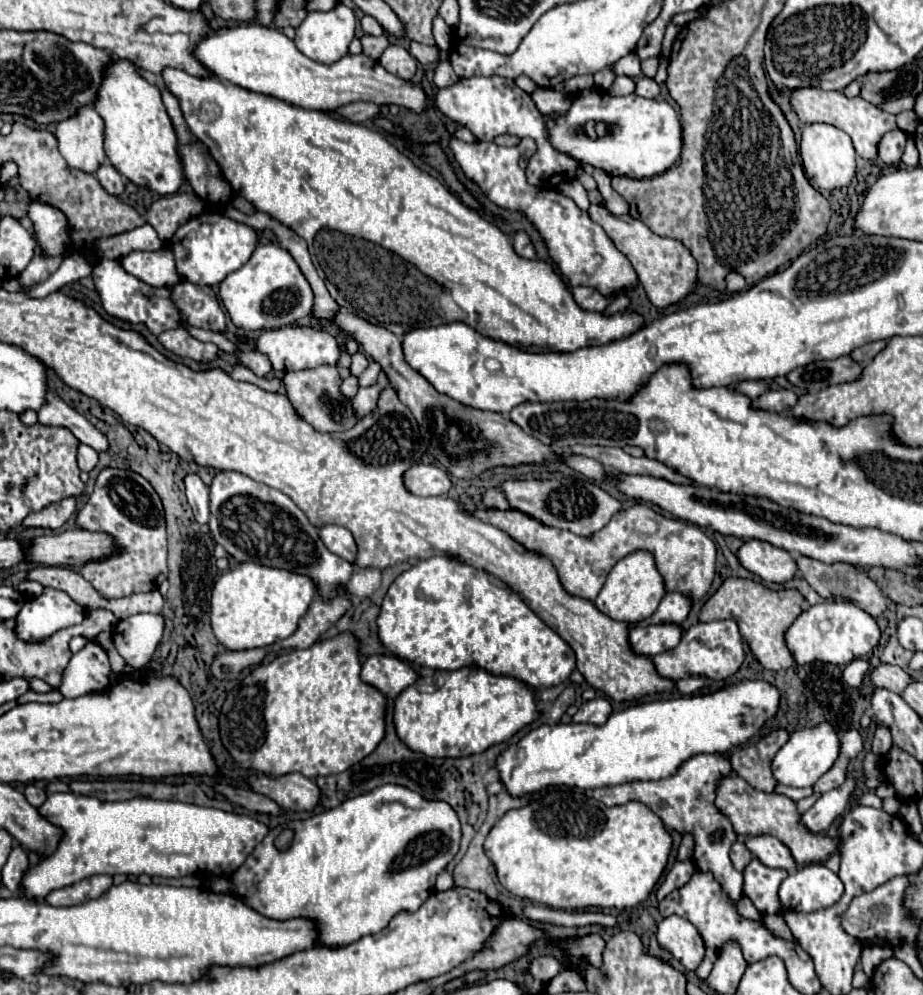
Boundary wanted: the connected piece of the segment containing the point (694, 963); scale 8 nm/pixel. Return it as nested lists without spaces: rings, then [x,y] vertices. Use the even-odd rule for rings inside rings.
[[[678,915],[664,917],[656,935],[660,947],[670,951],[670,955],[678,959],[688,971],[694,971],[700,965],[704,957],[704,941],[690,921]]]

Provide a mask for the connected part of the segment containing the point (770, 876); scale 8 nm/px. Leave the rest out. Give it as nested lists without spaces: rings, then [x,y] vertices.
[[[752,859],[744,869],[744,895],[754,903],[762,915],[782,913],[782,903],[778,897],[778,887],[786,879],[784,869],[772,869]]]

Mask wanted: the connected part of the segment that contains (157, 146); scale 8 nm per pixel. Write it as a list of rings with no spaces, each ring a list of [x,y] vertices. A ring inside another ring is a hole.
[[[118,59],[106,67],[106,79],[98,91],[94,109],[106,125],[106,155],[112,167],[138,187],[166,197],[176,195],[184,185],[184,163],[180,159],[180,143],[176,129],[164,109],[158,87],[150,85],[132,61]]]

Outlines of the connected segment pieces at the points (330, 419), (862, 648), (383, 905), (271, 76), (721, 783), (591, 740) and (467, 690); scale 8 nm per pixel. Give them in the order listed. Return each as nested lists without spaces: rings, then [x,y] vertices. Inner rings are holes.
[[[322,365],[316,369],[308,371],[292,371],[284,375],[284,385],[286,385],[286,395],[298,415],[306,419],[314,429],[322,433],[336,433],[336,431],[346,431],[356,425],[354,419],[354,409],[346,399],[340,395],[340,377],[338,369],[332,365]],[[346,403],[346,405],[344,405]]]
[[[826,601],[808,607],[786,631],[786,643],[798,665],[810,661],[824,661],[834,665],[846,665],[856,657],[868,655],[880,641],[880,629],[876,619],[850,601]]]
[[[382,785],[382,787],[376,787],[374,791],[366,793],[366,795],[358,795],[354,799],[348,799],[344,801],[342,805],[338,805],[336,809],[330,809],[330,811],[324,811],[320,815],[314,815],[306,821],[288,821],[276,829],[272,829],[262,843],[256,845],[256,849],[248,855],[248,859],[244,861],[244,865],[230,877],[230,893],[232,895],[240,895],[240,899],[252,907],[254,911],[258,911],[260,915],[264,917],[270,917],[270,919],[278,919],[278,921],[284,921],[284,919],[296,919],[296,917],[302,917],[302,919],[310,919],[314,925],[316,925],[316,945],[322,945],[322,947],[346,947],[354,941],[358,941],[360,937],[364,935],[372,935],[372,933],[378,933],[382,931],[392,917],[396,917],[398,913],[402,911],[408,911],[408,913],[414,913],[420,909],[420,905],[430,897],[430,893],[434,891],[434,881],[436,881],[436,875],[454,859],[454,855],[458,853],[458,847],[460,847],[460,823],[458,823],[458,817],[454,815],[454,809],[448,805],[448,803],[430,803],[426,799],[422,799],[418,793],[406,789],[406,787],[398,787],[398,785]],[[282,829],[292,829],[294,831],[294,841],[290,845],[290,849],[286,851],[278,851],[274,847],[274,839],[278,837],[278,833]]]
[[[254,23],[222,27],[206,33],[192,49],[192,55],[216,79],[302,109],[332,113],[352,101],[374,101],[380,105],[396,103],[412,111],[422,111],[426,107],[426,95],[416,83],[390,75],[378,61],[366,55],[346,55],[338,63],[322,65],[302,55],[294,41],[276,27],[258,27]]]
[[[730,773],[726,777],[720,777],[716,783],[716,801],[714,801],[716,809],[726,815],[734,827],[734,831],[738,835],[760,835],[760,833],[768,833],[774,835],[776,839],[780,839],[790,851],[792,857],[796,859],[796,863],[802,867],[806,863],[822,863],[826,859],[826,855],[838,851],[834,841],[830,837],[826,837],[824,833],[814,835],[808,833],[802,825],[800,825],[800,813],[796,811],[796,805],[792,799],[778,795],[778,793],[764,793],[764,791],[756,791],[754,787],[750,787],[740,775]]]
[[[742,681],[740,685],[724,687],[722,691],[710,695],[638,703],[618,713],[612,713],[608,721],[600,727],[574,722],[540,725],[538,729],[526,733],[516,745],[504,749],[496,759],[496,769],[500,773],[500,781],[504,783],[504,789],[514,799],[558,785],[596,789],[596,787],[620,785],[628,781],[664,779],[674,775],[674,771],[692,755],[724,753],[740,743],[746,743],[752,735],[758,733],[764,721],[776,713],[778,699],[780,695],[774,685],[766,681]]]
[[[464,667],[458,671],[434,671],[434,675],[420,677],[414,685],[406,687],[394,701],[394,725],[398,737],[410,743],[414,751],[438,757],[462,757],[482,753],[490,745],[508,741],[524,725],[530,725],[540,717],[534,691],[520,679],[508,675],[494,675],[480,667]]]

